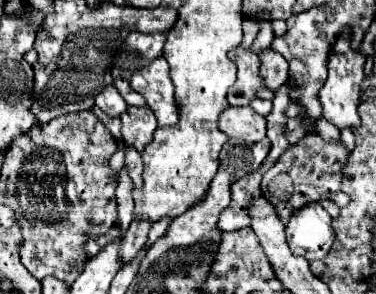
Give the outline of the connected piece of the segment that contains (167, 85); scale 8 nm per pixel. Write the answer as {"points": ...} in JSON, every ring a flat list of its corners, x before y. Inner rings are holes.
{"points":[[156,59,148,67,136,71,130,79,130,85,146,99,146,103,154,111,158,127,178,123,174,85,168,75,168,63,164,63,164,59]]}

